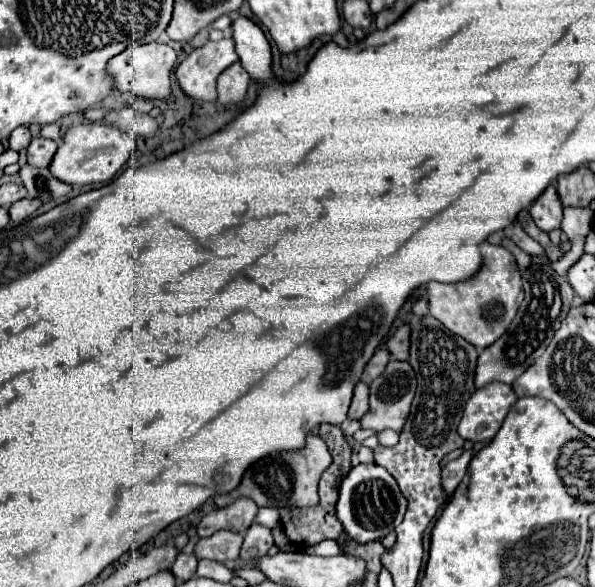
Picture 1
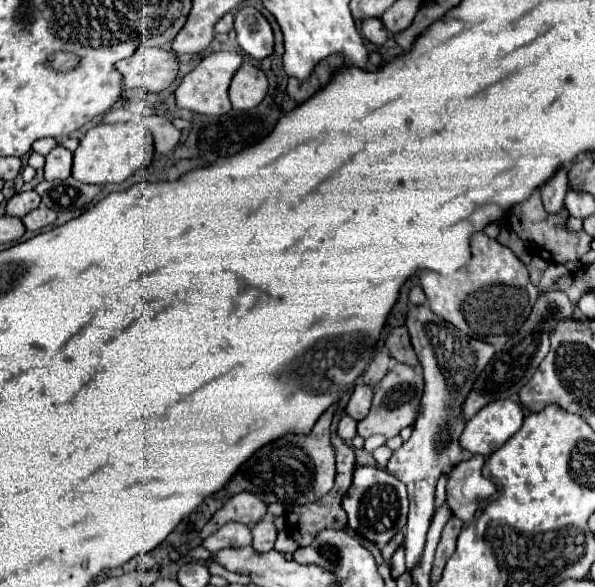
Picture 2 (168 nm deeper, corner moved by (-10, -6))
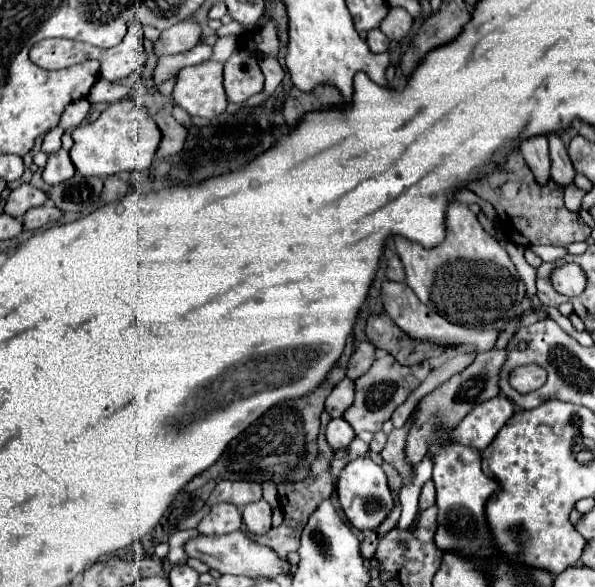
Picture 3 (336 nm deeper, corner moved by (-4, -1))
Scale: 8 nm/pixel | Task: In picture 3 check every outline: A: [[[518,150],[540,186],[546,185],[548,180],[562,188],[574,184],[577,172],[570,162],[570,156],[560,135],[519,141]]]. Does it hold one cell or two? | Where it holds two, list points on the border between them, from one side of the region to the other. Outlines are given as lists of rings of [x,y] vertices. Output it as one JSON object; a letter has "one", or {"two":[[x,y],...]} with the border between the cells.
{"A":{"two":[[548,138],[550,159],[551,179]]}}

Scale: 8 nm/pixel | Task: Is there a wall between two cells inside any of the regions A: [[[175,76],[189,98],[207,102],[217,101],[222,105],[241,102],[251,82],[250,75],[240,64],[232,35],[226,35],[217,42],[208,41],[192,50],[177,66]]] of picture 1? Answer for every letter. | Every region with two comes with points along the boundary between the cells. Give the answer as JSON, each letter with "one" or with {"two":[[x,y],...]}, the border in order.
{"A":{"two":[[238,61],[231,63],[217,76],[215,81],[217,100]]}}

